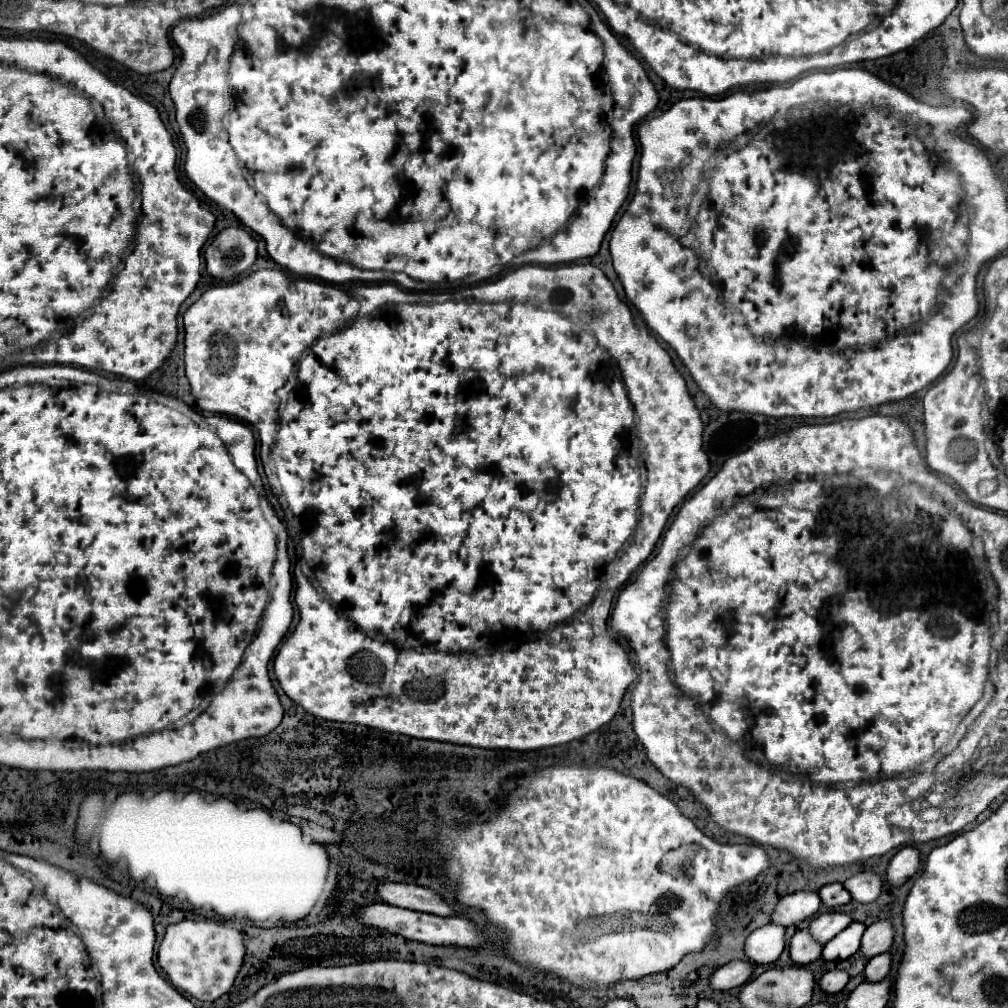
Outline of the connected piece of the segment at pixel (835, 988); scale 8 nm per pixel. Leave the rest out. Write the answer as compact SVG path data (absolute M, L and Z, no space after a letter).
M830 970L820 978L820 988L828 994L838 994L846 984L848 984L850 976L844 970Z

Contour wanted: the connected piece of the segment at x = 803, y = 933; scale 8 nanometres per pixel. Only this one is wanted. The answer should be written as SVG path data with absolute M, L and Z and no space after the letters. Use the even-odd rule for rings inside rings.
M798 930L790 940L790 958L798 966L806 966L818 960L820 954L822 954L822 944L816 944L816 940L812 940L808 930Z

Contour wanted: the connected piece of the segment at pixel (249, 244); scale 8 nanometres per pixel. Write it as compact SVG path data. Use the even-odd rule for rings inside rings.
M234 226L224 228L204 252L208 274L232 280L254 264L256 250L258 242L246 230Z

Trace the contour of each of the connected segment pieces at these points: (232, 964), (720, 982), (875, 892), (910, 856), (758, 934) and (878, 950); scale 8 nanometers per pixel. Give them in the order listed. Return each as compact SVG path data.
M182 920L168 926L158 950L158 964L166 972L174 988L198 1000L216 1000L232 988L234 978L240 972L244 954L244 940L236 928L228 928L212 920Z
M732 960L724 966L720 966L712 976L710 976L710 988L712 990L732 990L738 986L744 986L752 976L752 964L744 960Z
M858 872L856 876L852 876L852 878L848 878L848 880L844 882L844 888L846 888L846 890L850 892L850 896L852 896L856 902L860 902L860 904L870 904L870 902L874 902L874 900L880 896L882 886L884 886L882 878L876 876L874 872Z
M906 846L906 848L902 848L902 850L890 860L884 882L886 882L888 886L892 886L892 888L898 888L898 886L902 886L908 878L912 878L918 870L920 870L920 854L918 854L916 848Z
M766 924L754 930L744 946L744 954L754 964L774 964L784 950L784 928Z
M878 920L878 922L874 922L872 926L866 928L866 932L862 936L860 952L866 958L874 958L878 954L884 954L892 946L892 938L894 938L892 924L888 920Z

